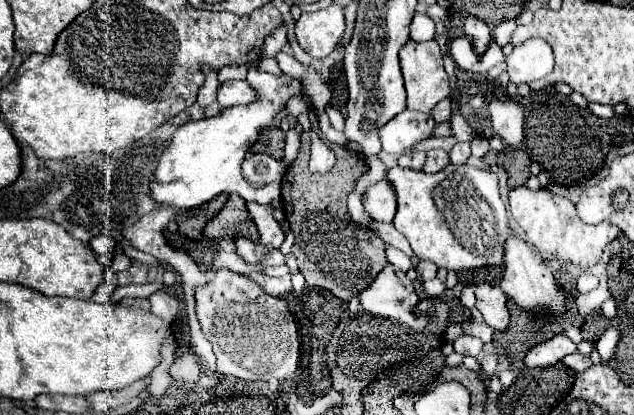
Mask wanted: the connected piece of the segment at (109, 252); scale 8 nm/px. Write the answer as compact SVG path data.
M97 235L93 237L93 241L89 241L89 245L97 251L97 255L105 255L109 259L113 259L115 249L117 249L117 241L109 235Z

